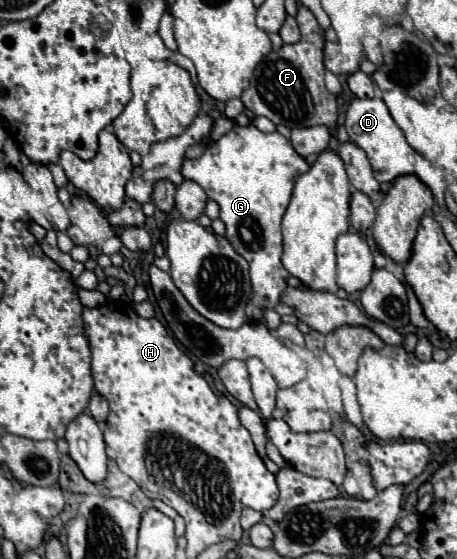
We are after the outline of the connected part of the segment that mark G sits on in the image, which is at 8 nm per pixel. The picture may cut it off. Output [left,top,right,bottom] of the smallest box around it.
[182,124,310,322]

